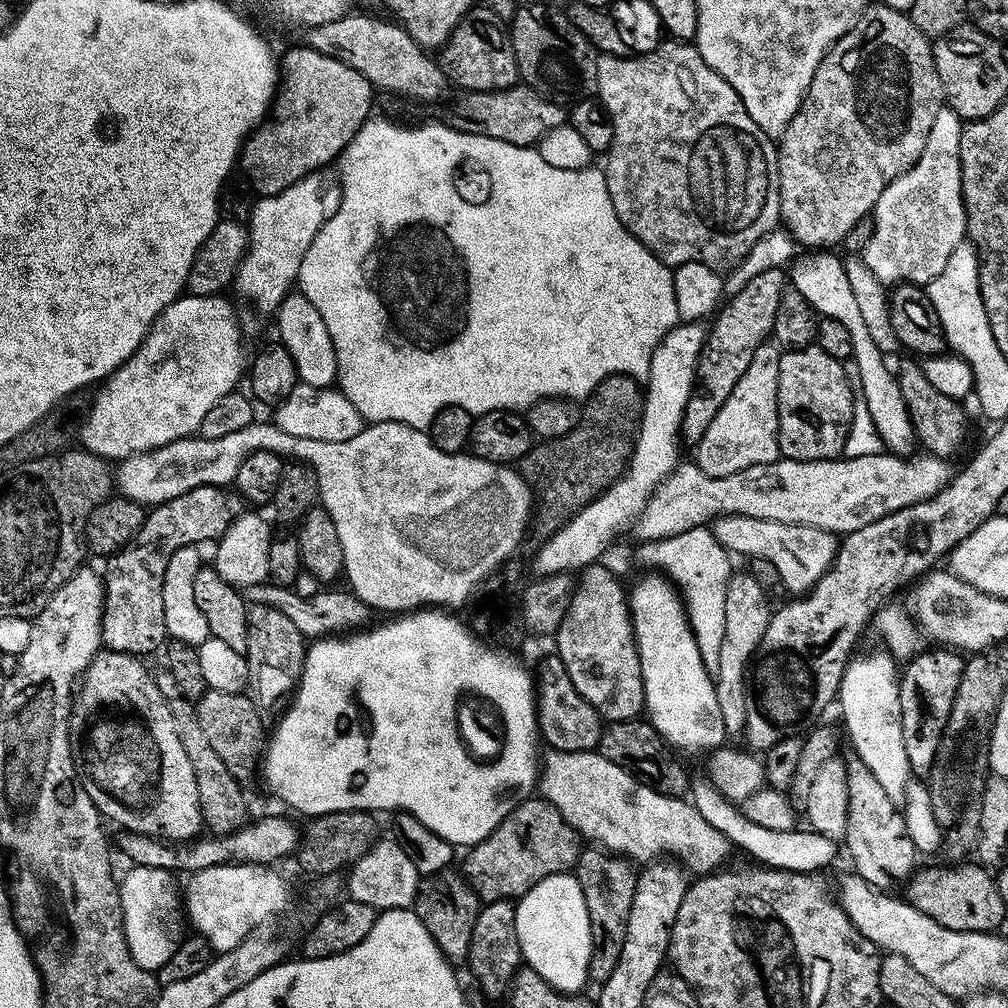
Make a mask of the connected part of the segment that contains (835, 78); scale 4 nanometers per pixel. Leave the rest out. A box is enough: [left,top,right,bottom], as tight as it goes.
[778,2,944,250]

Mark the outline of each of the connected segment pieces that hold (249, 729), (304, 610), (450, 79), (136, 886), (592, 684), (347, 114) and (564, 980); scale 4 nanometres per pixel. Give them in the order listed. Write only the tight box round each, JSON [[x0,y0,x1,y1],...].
[[195,688,266,778],[244,582,374,638],[438,6,520,92],[118,867,182,973],[554,562,645,722],[238,46,374,196],[515,872,592,994]]

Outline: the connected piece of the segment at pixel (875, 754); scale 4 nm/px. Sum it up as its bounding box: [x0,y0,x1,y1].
[838,652,906,786]

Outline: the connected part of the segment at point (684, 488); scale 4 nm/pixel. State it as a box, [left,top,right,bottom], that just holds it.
[634,451,950,542]

